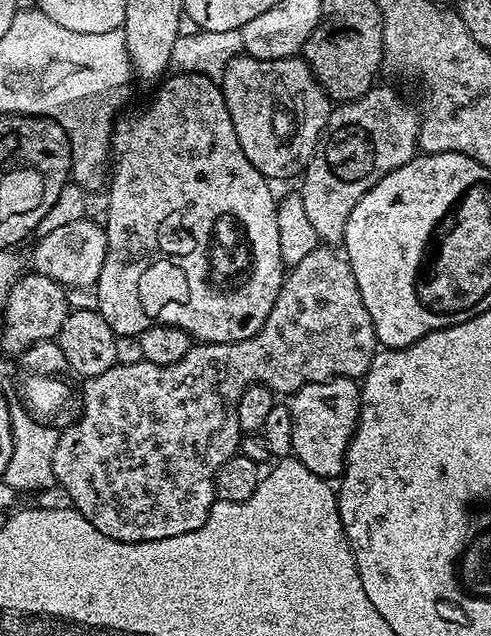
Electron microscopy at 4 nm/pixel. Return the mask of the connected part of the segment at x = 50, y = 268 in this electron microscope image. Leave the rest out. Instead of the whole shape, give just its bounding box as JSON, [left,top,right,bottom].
[30,219,108,289]

